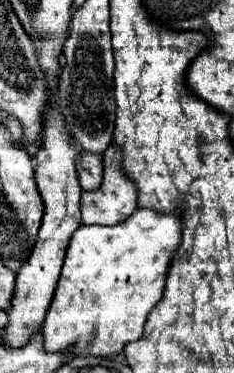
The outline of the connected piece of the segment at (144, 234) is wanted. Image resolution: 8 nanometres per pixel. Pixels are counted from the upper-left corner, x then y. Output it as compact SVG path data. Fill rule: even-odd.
M135 209L133 215L113 227L83 225L71 237L71 247L63 263L61 279L53 295L47 319L43 323L43 347L47 353L71 351L75 357L111 357L123 351L129 341L141 339L145 319L149 311L161 301L165 277L173 249L181 241L181 219L179 215L163 215L151 209Z

